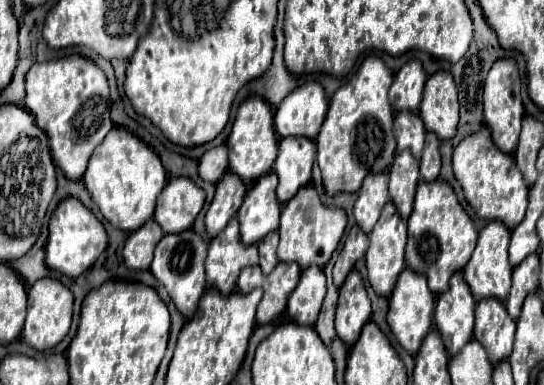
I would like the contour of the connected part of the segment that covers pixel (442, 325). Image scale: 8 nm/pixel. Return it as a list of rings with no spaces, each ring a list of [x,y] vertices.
[[[454,273],[450,279],[450,289],[438,295],[434,323],[444,339],[450,355],[458,355],[462,347],[472,339],[474,331],[474,307],[476,301],[470,293],[468,283],[464,283],[462,273]]]

